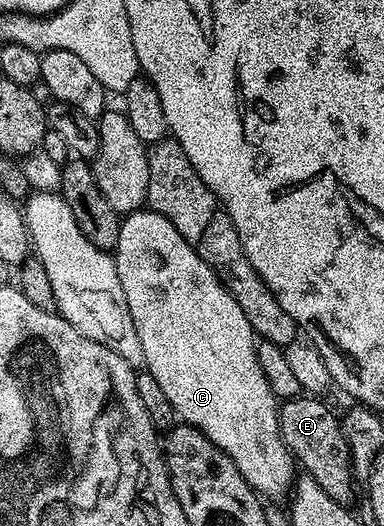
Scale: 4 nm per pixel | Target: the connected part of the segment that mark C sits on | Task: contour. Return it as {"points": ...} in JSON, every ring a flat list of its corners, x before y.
{"points":[[151,210,130,212,121,219,114,259,118,278,122,282,122,294,126,294,126,306,130,306,130,318,134,318,134,330,138,330,138,342,142,342,144,368,150,374,154,374,154,378,158,381,158,386,162,386,166,398,170,398,173,413,183,423,202,430,202,434,206,434,206,438,210,438,210,442,214,442,214,446,218,446,218,450,222,450,232,459,234,466,238,466,242,478,246,478,249,486,261,497,284,495,287,497,293,491,294,477,297,475,298,468,294,463,292,453,282,442,278,401,270,390,270,382,266,382,266,374,262,374,262,366,258,366,258,354,256,353,258,337,253,332,250,322,246,322,246,314,242,314,242,306,238,306,238,302,234,302,234,298,228,293,227,287,216,269,200,257,199,251,194,245,186,242,186,238,182,238,182,234,178,234,178,230,174,230,174,226,170,226,167,218]]}

